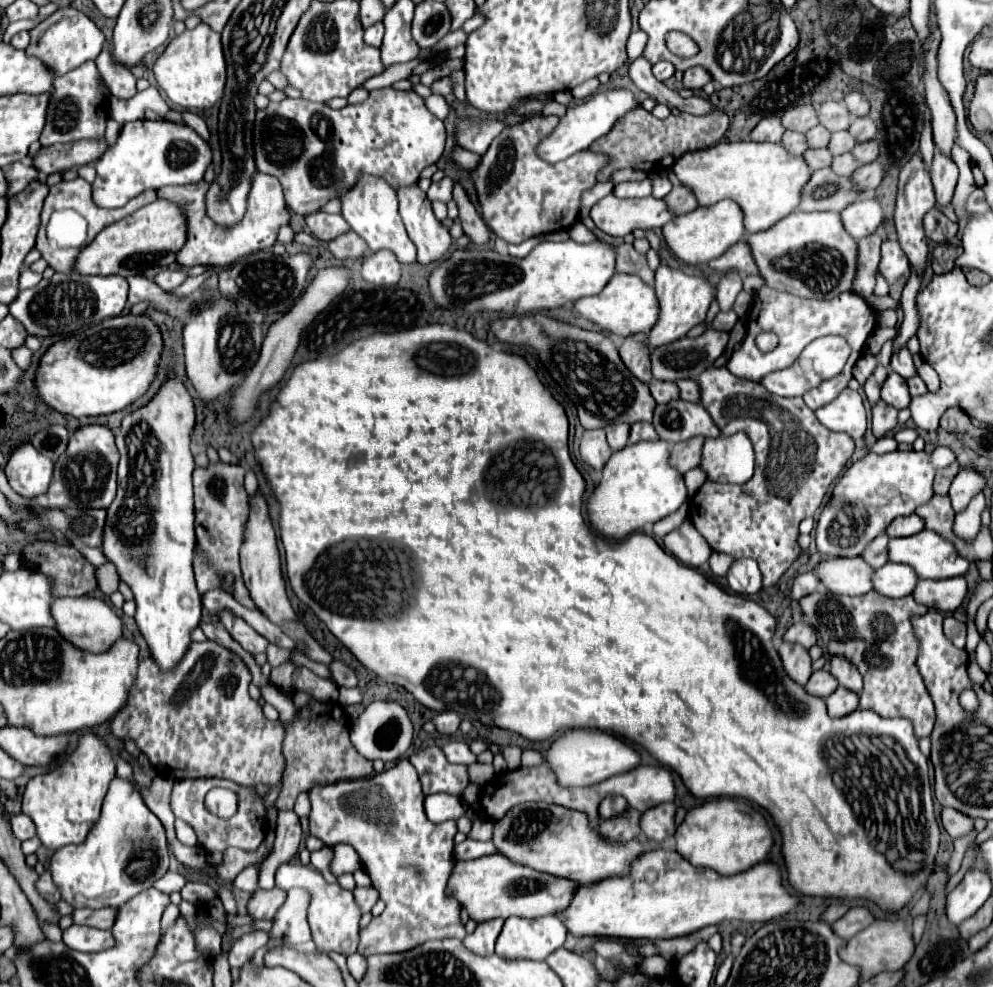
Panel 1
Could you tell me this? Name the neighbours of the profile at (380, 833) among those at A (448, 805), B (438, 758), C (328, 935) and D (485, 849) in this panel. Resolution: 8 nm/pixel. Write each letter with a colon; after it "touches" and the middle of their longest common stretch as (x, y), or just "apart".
A: touches (433, 821)
B: touches (417, 774)
C: touches (358, 940)
D: touches (453, 853)

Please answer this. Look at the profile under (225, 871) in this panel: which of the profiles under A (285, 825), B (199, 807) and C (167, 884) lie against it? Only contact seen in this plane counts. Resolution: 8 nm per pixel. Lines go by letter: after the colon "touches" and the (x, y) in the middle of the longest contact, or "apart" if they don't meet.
A: touches (265, 857)
B: touches (243, 849)
C: apart

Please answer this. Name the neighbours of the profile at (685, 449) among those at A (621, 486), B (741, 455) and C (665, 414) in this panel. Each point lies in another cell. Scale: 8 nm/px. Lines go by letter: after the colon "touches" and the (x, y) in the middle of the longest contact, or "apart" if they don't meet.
A: touches (672, 464)
B: touches (701, 452)
C: touches (690, 438)

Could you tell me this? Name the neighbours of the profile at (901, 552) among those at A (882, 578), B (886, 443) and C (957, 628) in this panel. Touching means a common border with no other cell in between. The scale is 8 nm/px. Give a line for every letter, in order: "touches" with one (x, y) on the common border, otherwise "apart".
A: touches (908, 565)
B: apart
C: apart

